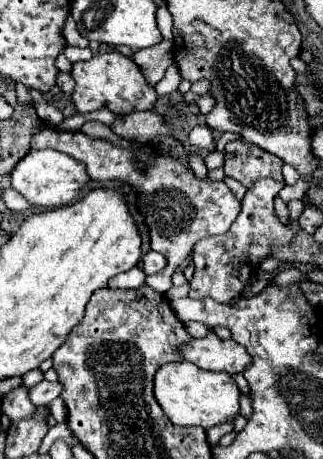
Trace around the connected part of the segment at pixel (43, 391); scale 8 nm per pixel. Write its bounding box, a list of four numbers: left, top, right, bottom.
[29,382,61,406]

